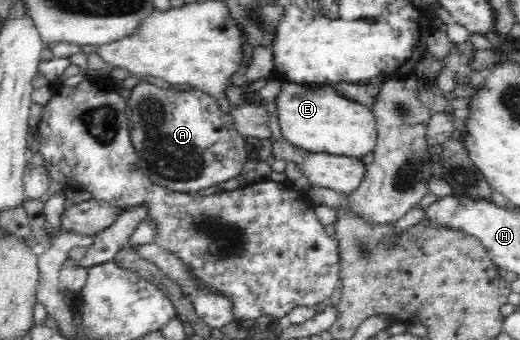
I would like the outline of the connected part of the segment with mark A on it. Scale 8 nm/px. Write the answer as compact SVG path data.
M141 81L131 89L126 100L126 113L131 127L130 138L137 150L137 167L151 182L164 189L197 194L200 190L235 178L253 164L246 154L251 148L247 146L246 138L235 129L231 115L221 111L218 102L200 90L176 91Z

